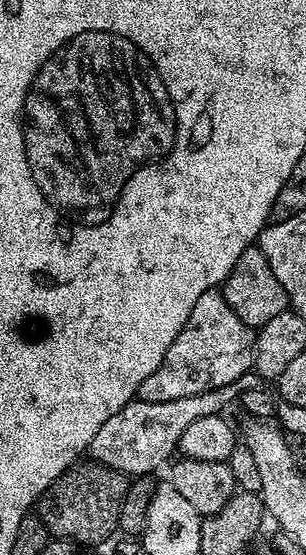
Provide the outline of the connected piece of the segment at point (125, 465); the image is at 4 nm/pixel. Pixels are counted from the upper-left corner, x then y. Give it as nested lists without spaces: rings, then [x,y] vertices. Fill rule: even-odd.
[[[235,382],[211,389],[207,393],[175,397],[175,401],[143,401],[136,398],[132,403],[123,405],[123,409],[112,415],[97,430],[95,437],[91,437],[88,458],[94,463],[102,463],[104,467],[121,471],[126,477],[153,475],[165,462],[168,464],[174,458],[184,431],[192,423],[199,421],[199,417],[228,412],[228,407],[240,400],[242,390],[242,384]]]

